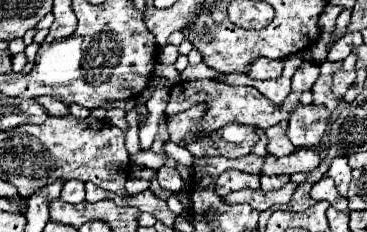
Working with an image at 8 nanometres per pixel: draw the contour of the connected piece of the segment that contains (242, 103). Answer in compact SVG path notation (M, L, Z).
M303 62L299 66L299 70L293 76L293 84L291 84L291 94L287 96L287 100L277 108L273 106L257 88L251 86L229 86L225 82L215 82L215 80L193 80L193 82L179 82L177 86L171 88L171 100L167 104L165 116L171 118L183 110L189 110L195 104L205 104L205 114L201 118L201 122L197 124L197 128L193 130L193 140L209 134L209 132L217 132L221 130L225 124L229 122L239 122L239 124L249 124L261 130L267 130L275 124L279 124L281 120L287 120L291 116L291 110L299 104L299 96L303 90L311 90L311 86L315 84L315 80L319 78L319 64L317 62Z

